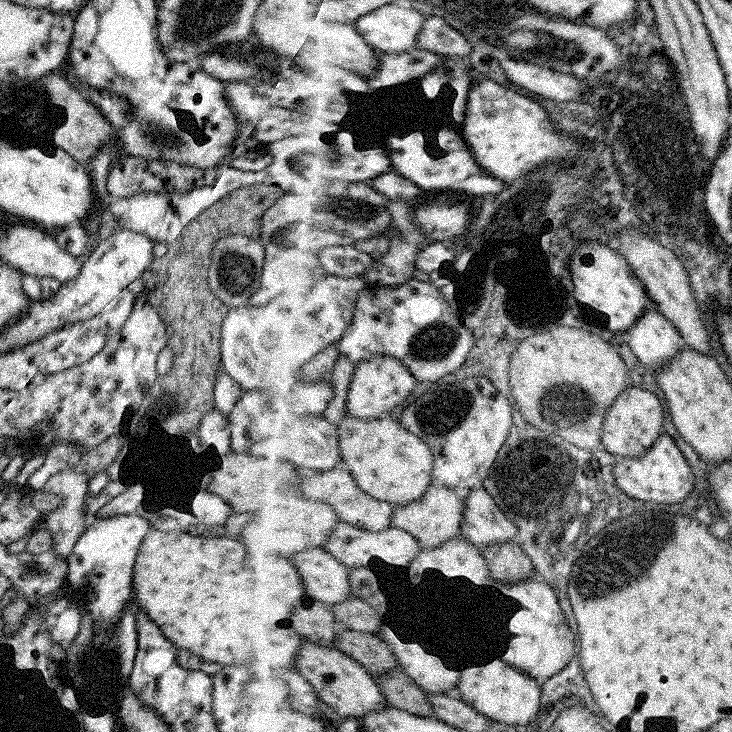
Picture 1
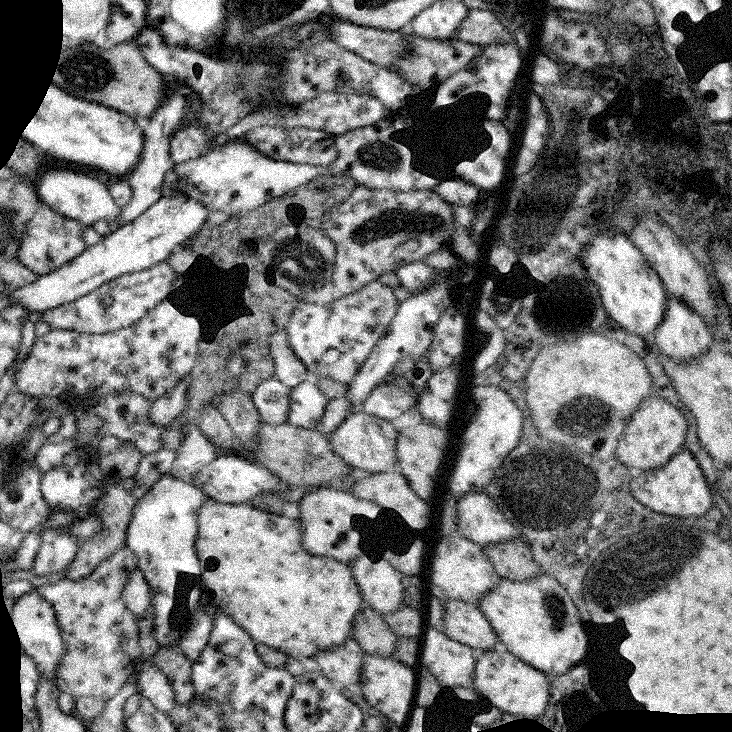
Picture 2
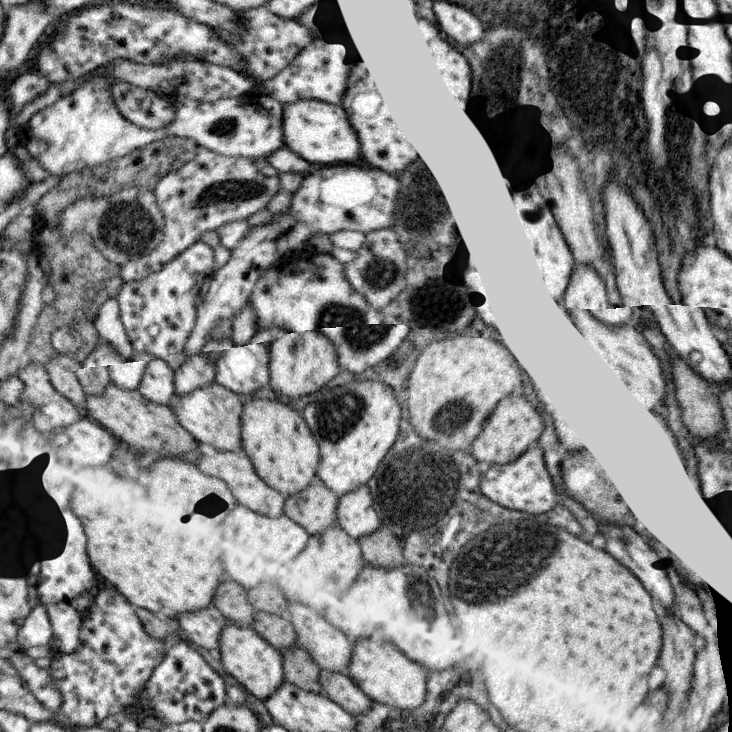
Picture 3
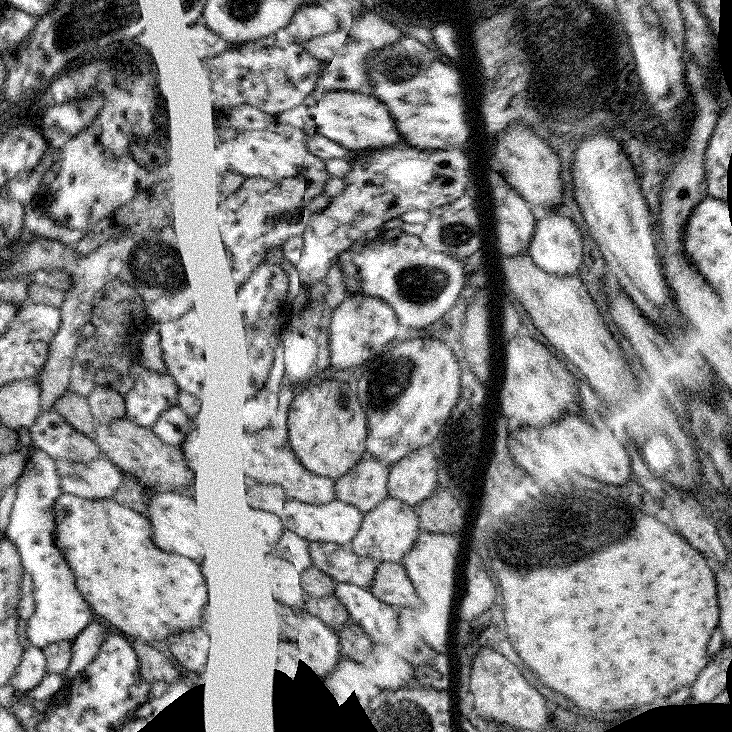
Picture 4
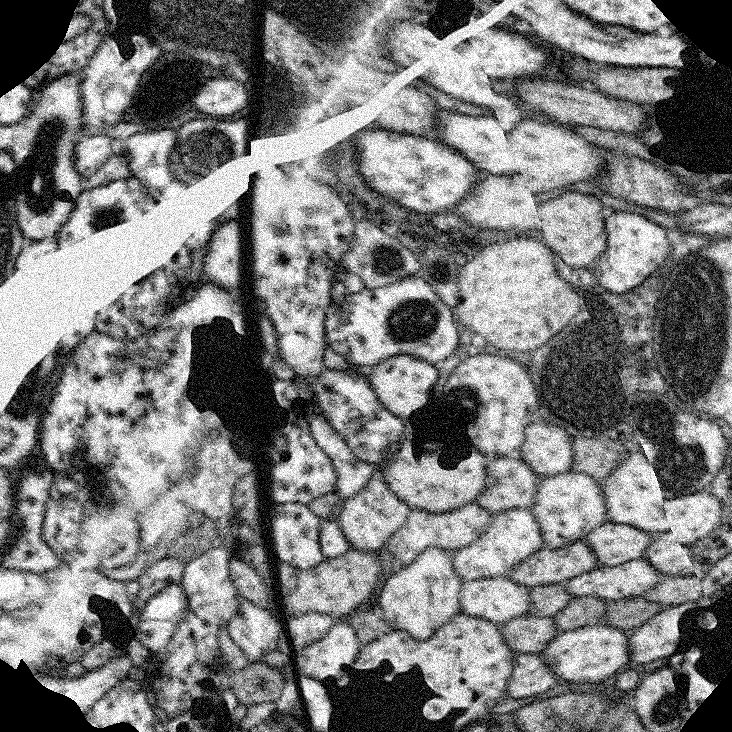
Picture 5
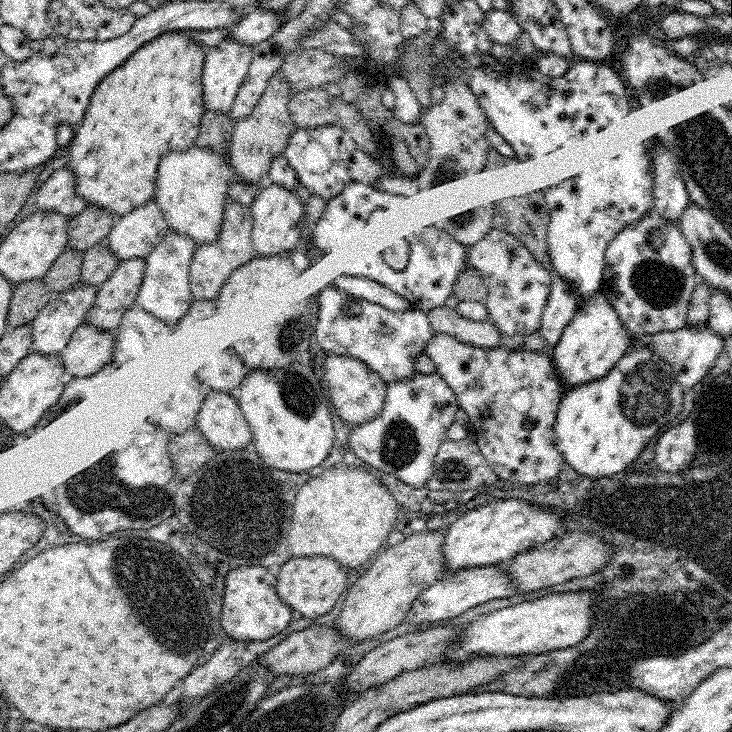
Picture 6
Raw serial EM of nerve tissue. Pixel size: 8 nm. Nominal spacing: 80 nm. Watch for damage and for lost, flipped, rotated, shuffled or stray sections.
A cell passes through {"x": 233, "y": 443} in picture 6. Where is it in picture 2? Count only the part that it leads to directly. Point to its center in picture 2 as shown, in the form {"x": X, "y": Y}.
{"x": 482, "y": 522}

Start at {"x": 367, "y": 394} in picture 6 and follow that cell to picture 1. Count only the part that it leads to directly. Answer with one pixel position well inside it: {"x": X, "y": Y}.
{"x": 379, "y": 385}

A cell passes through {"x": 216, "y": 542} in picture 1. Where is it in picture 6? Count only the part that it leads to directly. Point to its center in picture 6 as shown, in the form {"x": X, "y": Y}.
{"x": 153, "y": 103}

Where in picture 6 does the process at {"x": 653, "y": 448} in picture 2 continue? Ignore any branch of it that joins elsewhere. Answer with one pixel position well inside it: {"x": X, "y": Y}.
{"x": 327, "y": 583}

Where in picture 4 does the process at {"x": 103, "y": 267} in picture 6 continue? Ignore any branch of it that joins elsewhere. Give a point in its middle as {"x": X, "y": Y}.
{"x": 316, "y": 582}

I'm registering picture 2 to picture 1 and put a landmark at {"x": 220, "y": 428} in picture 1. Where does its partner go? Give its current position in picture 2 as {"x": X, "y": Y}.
{"x": 278, "y": 402}

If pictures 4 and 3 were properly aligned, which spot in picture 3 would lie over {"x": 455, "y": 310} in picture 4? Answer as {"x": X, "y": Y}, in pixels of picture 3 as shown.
{"x": 401, "y": 357}

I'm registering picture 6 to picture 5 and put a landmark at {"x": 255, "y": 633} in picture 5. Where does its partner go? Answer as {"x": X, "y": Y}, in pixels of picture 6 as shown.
{"x": 303, "y": 29}

